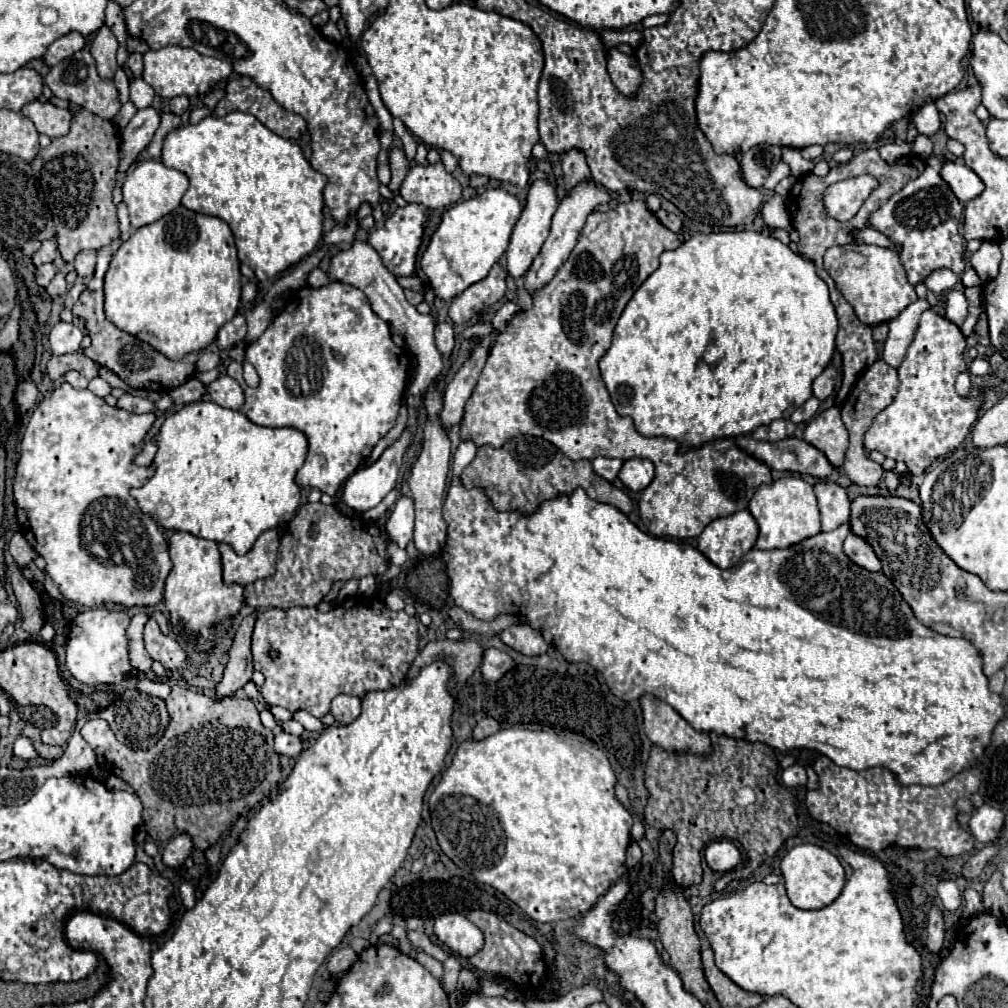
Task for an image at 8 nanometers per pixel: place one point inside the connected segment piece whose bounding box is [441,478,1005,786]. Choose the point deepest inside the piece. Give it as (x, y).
(818, 653)

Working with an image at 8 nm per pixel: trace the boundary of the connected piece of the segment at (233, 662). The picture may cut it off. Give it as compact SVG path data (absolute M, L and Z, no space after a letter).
M253 610L249 616L245 616L237 628L235 642L229 650L231 660L227 662L223 680L217 684L217 698L231 696L237 688L243 688L251 676L253 676L253 660L251 660L251 634L255 626L259 610Z

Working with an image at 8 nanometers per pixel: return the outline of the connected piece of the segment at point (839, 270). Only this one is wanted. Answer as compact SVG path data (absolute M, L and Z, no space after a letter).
M861 242L833 246L825 254L825 270L835 280L843 298L853 306L855 316L867 326L897 318L905 306L917 300L915 288L907 282L905 268L899 262L899 254L891 248L869 246Z

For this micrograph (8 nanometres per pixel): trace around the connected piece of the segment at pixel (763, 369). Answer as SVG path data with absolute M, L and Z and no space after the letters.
M741 230L741 232L711 232L697 234L683 242L677 250L667 250L659 256L659 268L639 286L633 298L627 302L623 314L617 320L613 330L613 340L609 350L599 360L601 378L607 386L611 402L619 416L631 416L635 428L643 436L665 436L679 444L679 450L689 450L693 446L703 446L719 438L737 438L741 434L751 434L761 424L769 424L777 418L789 418L795 408L809 400L813 380L827 368L835 352L835 334L837 334L837 316L829 300L827 284L817 276L815 266L809 260L803 260L789 246L781 244L777 238Z

